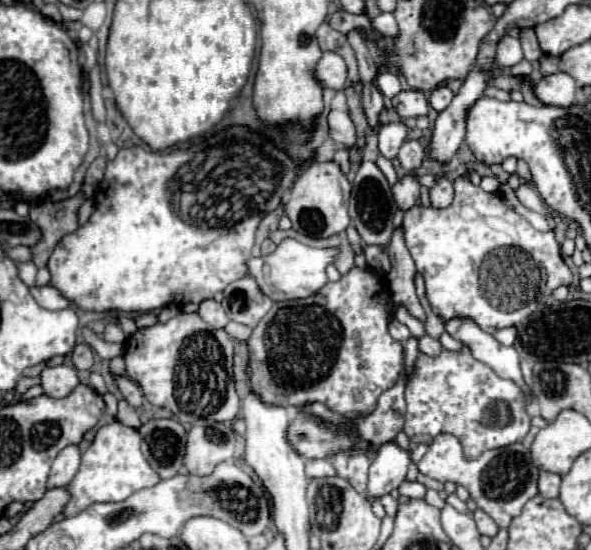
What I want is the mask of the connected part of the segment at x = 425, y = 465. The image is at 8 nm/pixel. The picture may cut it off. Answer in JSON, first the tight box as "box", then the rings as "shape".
{"box":[418,434,538,528],"shape":[[[440,434],[428,446],[422,462],[418,462],[418,470],[440,482],[450,480],[464,486],[476,506],[484,510],[500,528],[508,528],[512,518],[522,512],[522,506],[538,494],[538,468],[530,460],[530,450],[524,448],[520,442],[496,450],[486,450],[478,458],[466,460],[462,456],[462,446],[458,438],[454,438],[452,434]]]}

